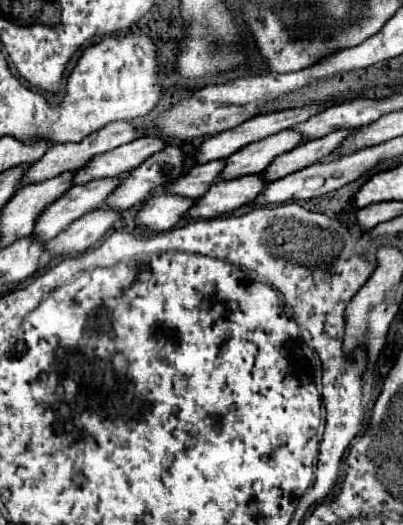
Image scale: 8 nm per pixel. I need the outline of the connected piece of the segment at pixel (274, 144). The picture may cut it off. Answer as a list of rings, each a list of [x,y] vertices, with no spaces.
[[[288,130],[278,132],[276,136],[268,136],[256,144],[248,144],[228,158],[228,172],[224,172],[224,178],[228,180],[248,174],[260,174],[274,162],[274,158],[298,148],[304,142],[306,140],[300,132]]]

